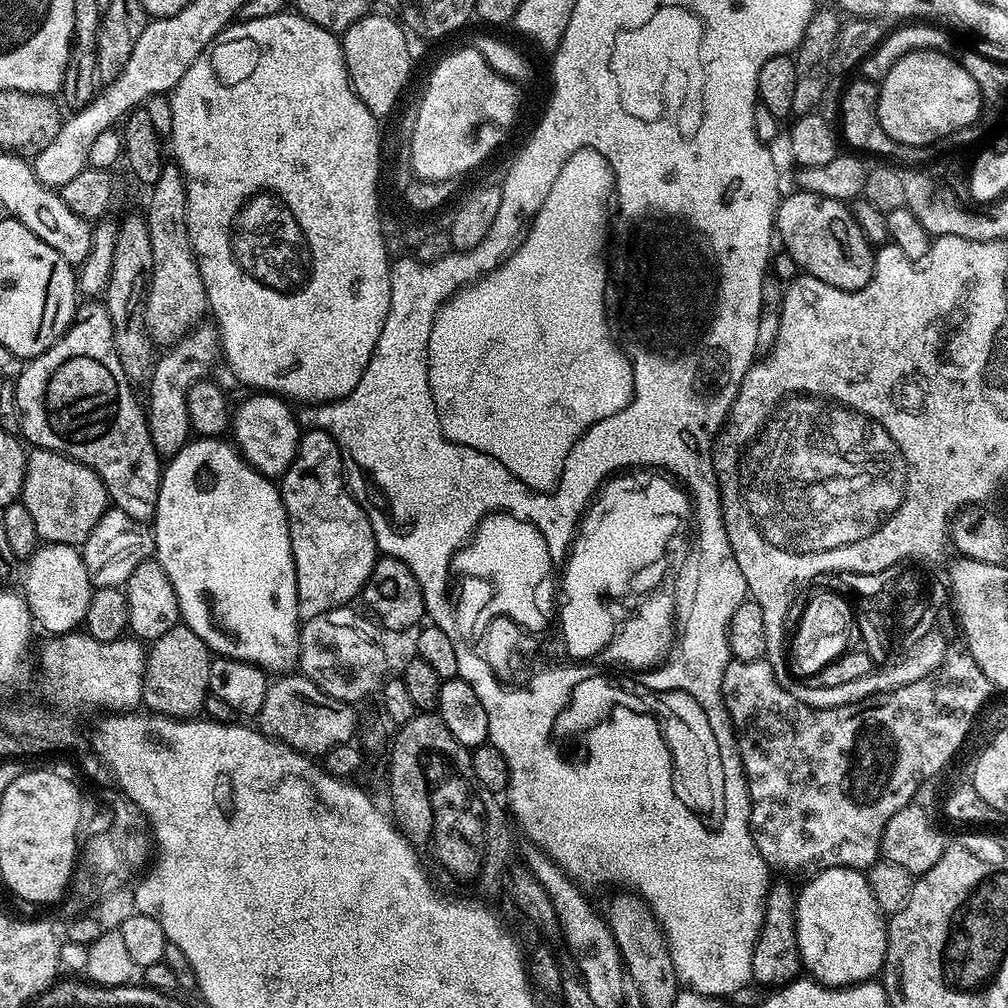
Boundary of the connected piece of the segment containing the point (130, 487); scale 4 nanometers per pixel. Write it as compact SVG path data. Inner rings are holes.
M103 303L89 304L92 305L89 306L88 313L84 317L81 315L42 355L31 357L24 365L24 372L14 380L16 410L20 413L20 432L29 445L51 452L61 452L71 460L77 460L79 464L85 464L87 468L97 472L104 481L109 501L115 508L130 514L130 518L148 522L155 517L158 506L162 457L154 450L154 442L148 433L145 411L141 403L139 406L136 402L132 394L133 385L123 372L122 363L113 349L108 311ZM66 346L90 346L88 352L90 356L94 356L94 378L104 378L94 382L96 386L108 386L108 408L116 410L116 414L108 414L108 426L102 426L100 414L94 414L92 418L88 416L88 420L92 422L92 432L82 434L78 420L78 432L72 430L66 436L64 430L54 428L54 414L42 412L42 392L46 378L50 376L50 366L54 362L60 362L60 358L66 358Z

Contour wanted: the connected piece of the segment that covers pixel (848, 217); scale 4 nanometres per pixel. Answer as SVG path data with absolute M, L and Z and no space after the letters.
M796 190L793 193L793 196L785 195L781 199L779 208L776 209L775 231L778 233L779 243L780 240L784 243L781 244L783 251L791 254L797 269L847 292L856 292L871 282L874 248L868 243L868 239L864 237L862 230L858 230L858 222L854 222L849 205L809 192Z

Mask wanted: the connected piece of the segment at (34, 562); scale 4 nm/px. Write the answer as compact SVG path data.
M45 543L28 557L26 567L22 595L32 612L33 621L48 632L75 633L84 623L86 610L90 610L94 591L90 574L86 574L81 549L70 544Z

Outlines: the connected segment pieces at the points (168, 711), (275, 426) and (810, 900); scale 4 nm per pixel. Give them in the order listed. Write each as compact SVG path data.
M182 622L166 630L162 638L151 641L146 652L143 707L161 716L195 717L203 709L205 698L210 695L208 683L213 659L206 642L202 642L202 638L198 638L198 634Z
M252 394L249 400L237 403L234 408L230 432L236 435L235 447L257 472L269 478L283 477L284 471L294 462L300 445L302 428L294 412L287 406L275 394Z
M828 868L824 872L815 873L809 880L812 881L804 889L799 889L796 897L796 937L798 938L798 946L800 947L800 962L803 971L811 979L818 981L819 984L824 984L827 988L846 988L853 984L863 984L871 981L873 978L879 977L884 967L884 959L886 958L888 925L886 923L885 913L880 911L878 902L874 902L874 894L868 885L867 875L863 871L855 868Z

